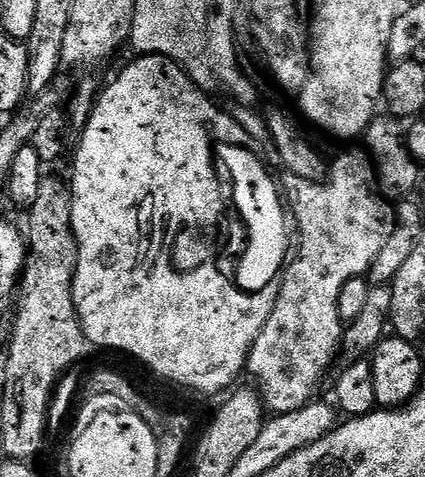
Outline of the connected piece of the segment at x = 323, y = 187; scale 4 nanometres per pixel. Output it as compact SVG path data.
M340 154L331 159L322 182L295 183L290 202L290 222L294 227L294 249L283 267L278 279L280 291L278 300L258 336L248 351L246 370L252 373L255 389L261 403L273 415L289 414L301 410L317 397L316 389L324 378L324 373L332 366L336 350L342 346L342 323L336 304L342 288L353 278L364 278L374 260L382 252L386 229L380 223L380 214L372 203L372 194L368 191L368 178L360 167L360 158L356 154Z

